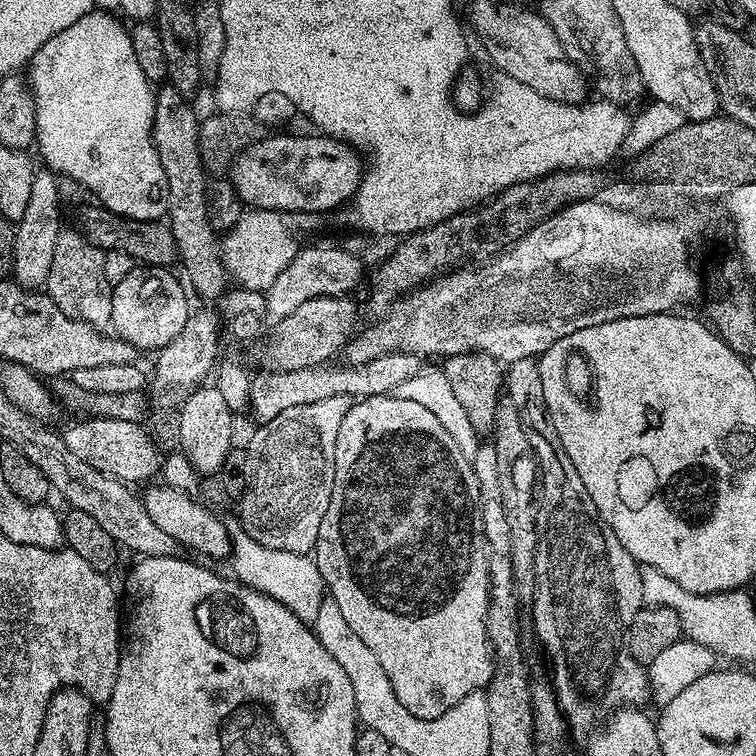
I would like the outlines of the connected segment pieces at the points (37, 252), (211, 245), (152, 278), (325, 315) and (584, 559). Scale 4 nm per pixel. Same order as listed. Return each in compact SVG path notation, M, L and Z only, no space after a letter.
M37 171L33 175L30 186L30 206L26 206L26 214L15 225L16 241L12 251L11 275L15 283L29 290L47 285L50 262L54 260L54 246L58 246L58 238L62 231L60 192L56 189L57 177L51 171L43 171Z
M164 86L156 92L156 105L152 119L152 141L158 150L162 170L166 170L168 183L167 219L174 234L174 242L179 259L184 260L187 283L192 283L191 291L204 300L219 301L230 284L224 260L220 256L218 233L208 223L209 177L204 171L200 158L200 120L181 92L171 86Z
M136 266L130 274L119 277L112 289L112 322L115 335L130 342L137 350L159 350L173 342L190 315L185 285L171 276L168 268Z
M351 295L319 296L302 302L292 314L281 317L268 339L258 345L256 360L263 371L285 372L321 367L347 345L358 316L358 306Z
M533 357L507 365L506 395L520 406L522 434L526 434L526 442L530 442L538 469L536 553L530 601L532 628L548 655L548 664L552 667L550 683L556 691L556 701L564 712L571 735L584 738L601 727L616 709L643 705L643 700L647 701L650 696L645 665L635 661L625 648L625 637L632 628L634 614L645 607L641 565L604 525L604 519L598 514L590 494L586 494L586 486L582 486L582 478L578 478L578 470L574 470L570 458L566 458L566 450L562 450L562 442L558 442L558 434L544 405L540 365Z

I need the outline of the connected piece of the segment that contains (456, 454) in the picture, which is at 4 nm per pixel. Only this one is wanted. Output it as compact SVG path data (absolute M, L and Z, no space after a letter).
M366 396L357 399L342 422L342 430L338 430L336 457L334 458L334 494L330 498L330 506L326 510L326 518L322 518L322 526L318 529L318 538L314 549L314 559L324 579L327 595L338 602L338 610L342 610L342 618L350 625L350 630L366 642L366 650L373 652L378 658L382 670L386 670L386 678L390 678L390 686L394 686L394 694L410 714L423 720L433 720L454 702L462 702L466 694L487 689L492 681L494 657L492 643L488 640L486 630L486 614L488 613L488 544L484 540L482 518L480 517L480 499L478 498L478 482L474 478L472 461L458 450L454 438L446 434L442 422L426 410L419 402L410 402L406 398L390 396Z

